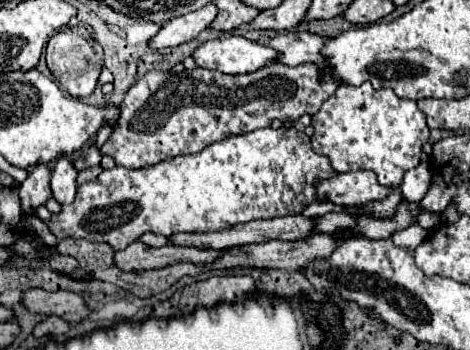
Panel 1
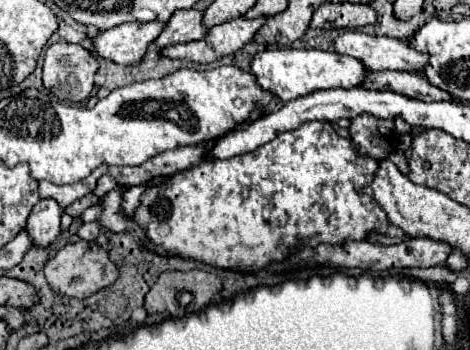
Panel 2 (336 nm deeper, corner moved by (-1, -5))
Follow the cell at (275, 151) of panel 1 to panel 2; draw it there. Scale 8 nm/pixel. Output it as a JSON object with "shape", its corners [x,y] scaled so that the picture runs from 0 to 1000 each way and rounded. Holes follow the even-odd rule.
{"shape":[[[647,349],[634,371],[621,377],[600,377],[596,389],[587,389],[583,400],[574,400],[570,411],[557,411],[553,423],[511,440],[511,446],[494,446],[481,457],[430,457],[426,469],[374,491],[366,509],[349,514],[340,531],[319,531],[311,537],[311,549],[298,560],[298,589],[285,606],[285,634],[302,651],[311,651],[315,680],[349,709],[349,714],[370,714],[379,731],[387,737],[404,737],[404,743],[421,743],[421,749],[438,749],[447,760],[460,766],[506,766],[506,771],[562,771],[579,743],[596,749],[613,731],[613,709],[621,703],[677,703],[681,691],[689,697],[719,697],[732,686],[770,686],[779,680],[779,669],[787,657],[796,663],[821,663],[826,657],[826,623],[817,611],[817,600],[779,554],[766,554],[762,543],[770,543],[774,531],[783,531],[791,520],[791,503],[804,480],[800,457],[766,457],[766,446],[757,446],[749,406],[740,394],[723,394],[711,371],[711,360],[702,349]]]}

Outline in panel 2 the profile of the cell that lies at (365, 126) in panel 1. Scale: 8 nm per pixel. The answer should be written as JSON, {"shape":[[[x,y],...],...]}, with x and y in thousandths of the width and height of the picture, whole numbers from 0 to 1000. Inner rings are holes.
{"shape":[[[791,326],[753,331],[740,377],[762,446],[787,446],[796,457],[826,451],[847,411],[838,343],[813,343]]]}

